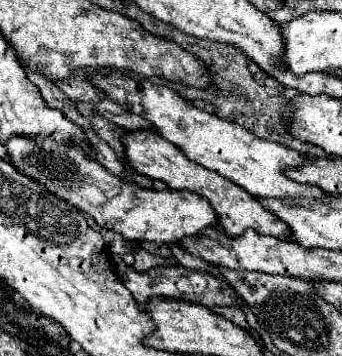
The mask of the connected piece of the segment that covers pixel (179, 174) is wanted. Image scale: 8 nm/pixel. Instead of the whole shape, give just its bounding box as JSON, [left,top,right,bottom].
[123,131,291,241]

